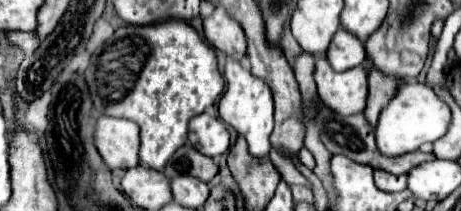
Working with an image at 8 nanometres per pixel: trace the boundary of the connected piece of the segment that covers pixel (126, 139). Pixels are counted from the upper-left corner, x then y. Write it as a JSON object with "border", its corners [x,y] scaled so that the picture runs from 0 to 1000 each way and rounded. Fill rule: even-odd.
{"border":[[[219,550],[206,597],[206,682],[241,806],[302,777],[302,597],[284,569]]]}

